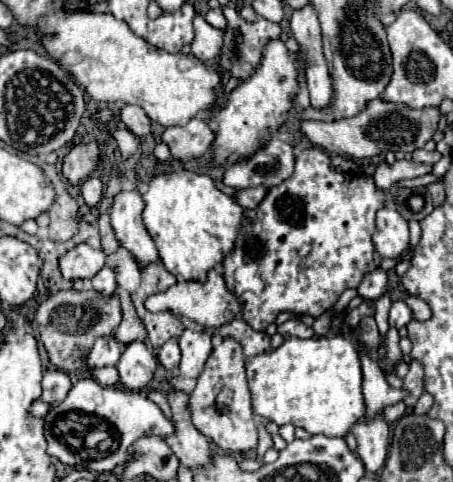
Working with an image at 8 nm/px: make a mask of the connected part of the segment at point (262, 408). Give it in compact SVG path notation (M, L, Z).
M322 336L322 338L288 338L276 350L254 356L246 364L248 370L248 386L252 392L252 410L254 414L276 422L278 426L294 424L304 428L310 434L326 434L326 436L346 436L348 430L362 418L364 414L364 398L362 398L362 368L358 360L358 352L354 342L344 336Z

